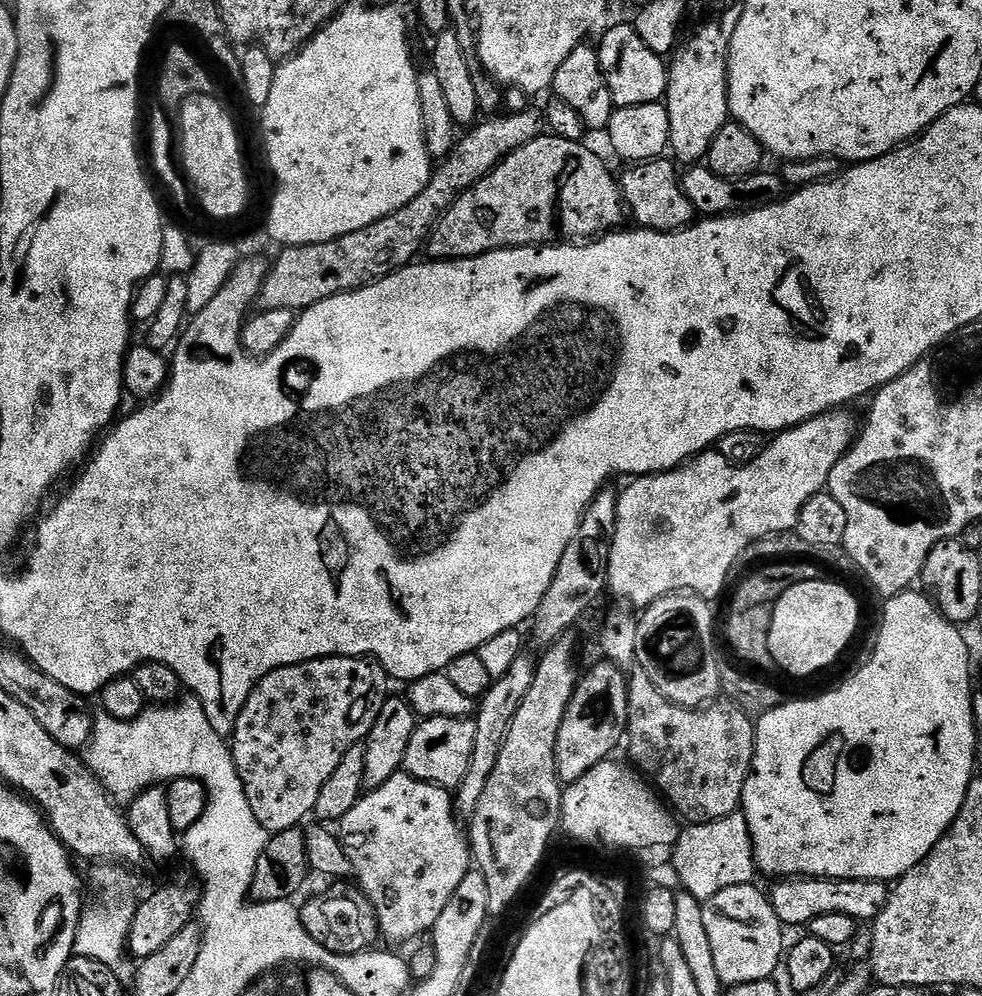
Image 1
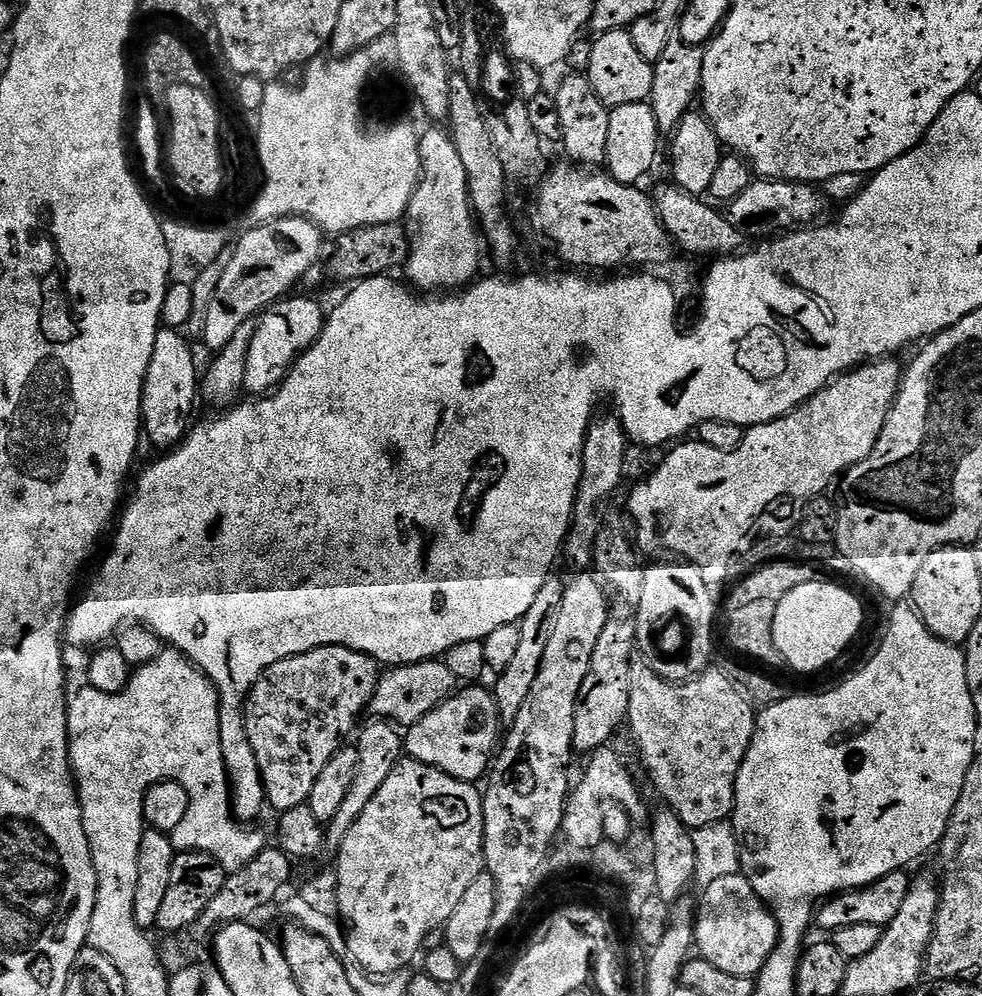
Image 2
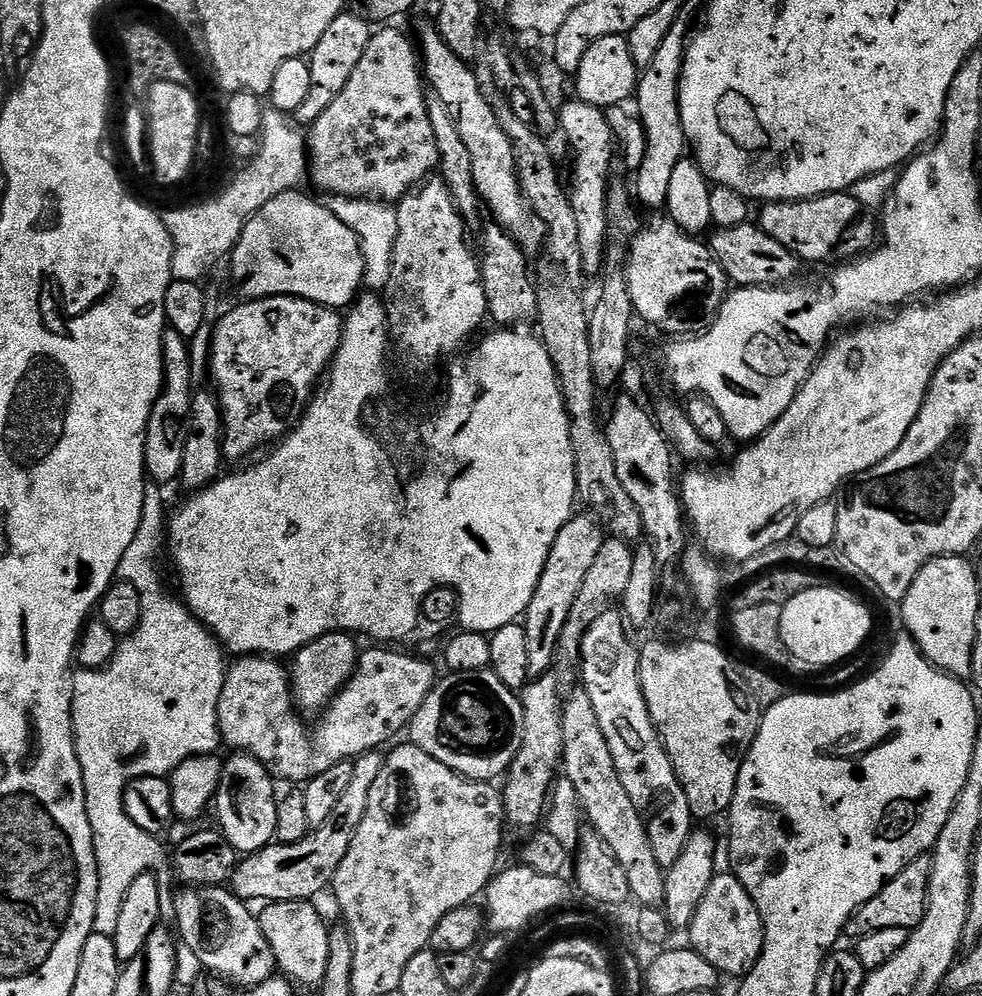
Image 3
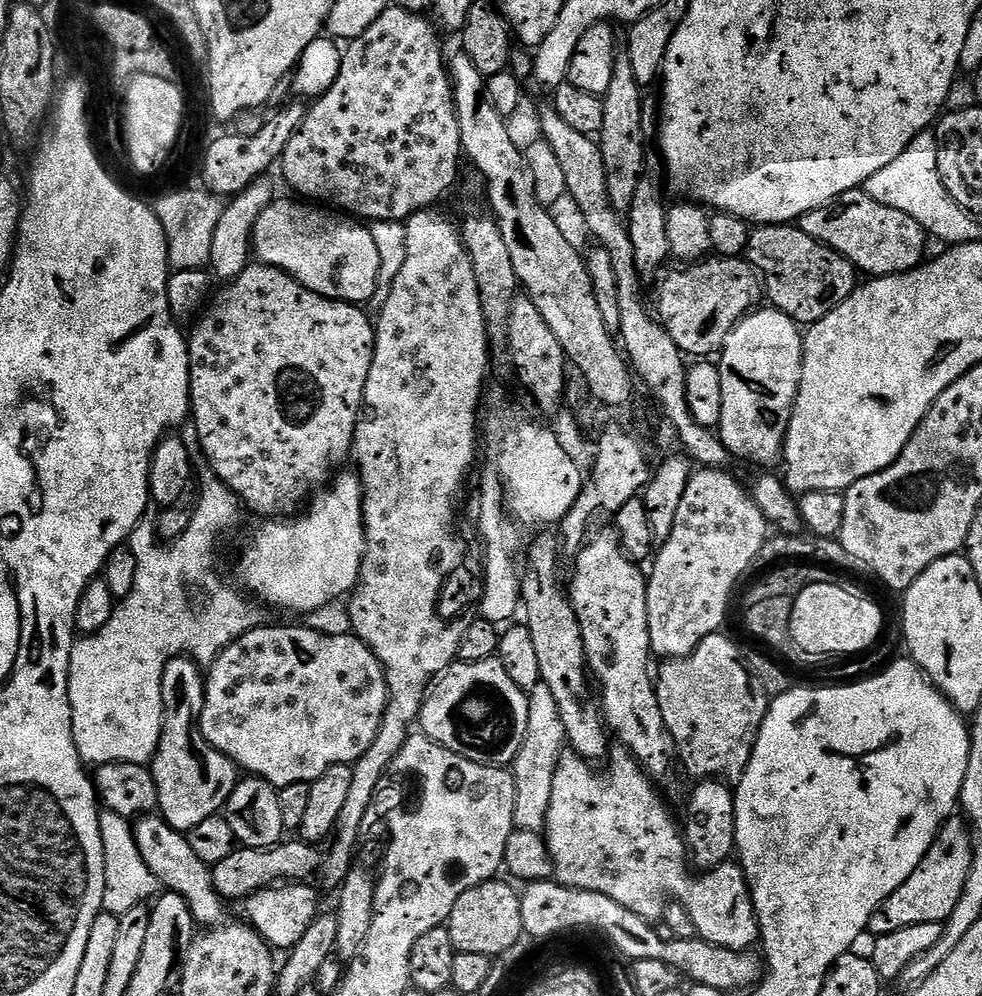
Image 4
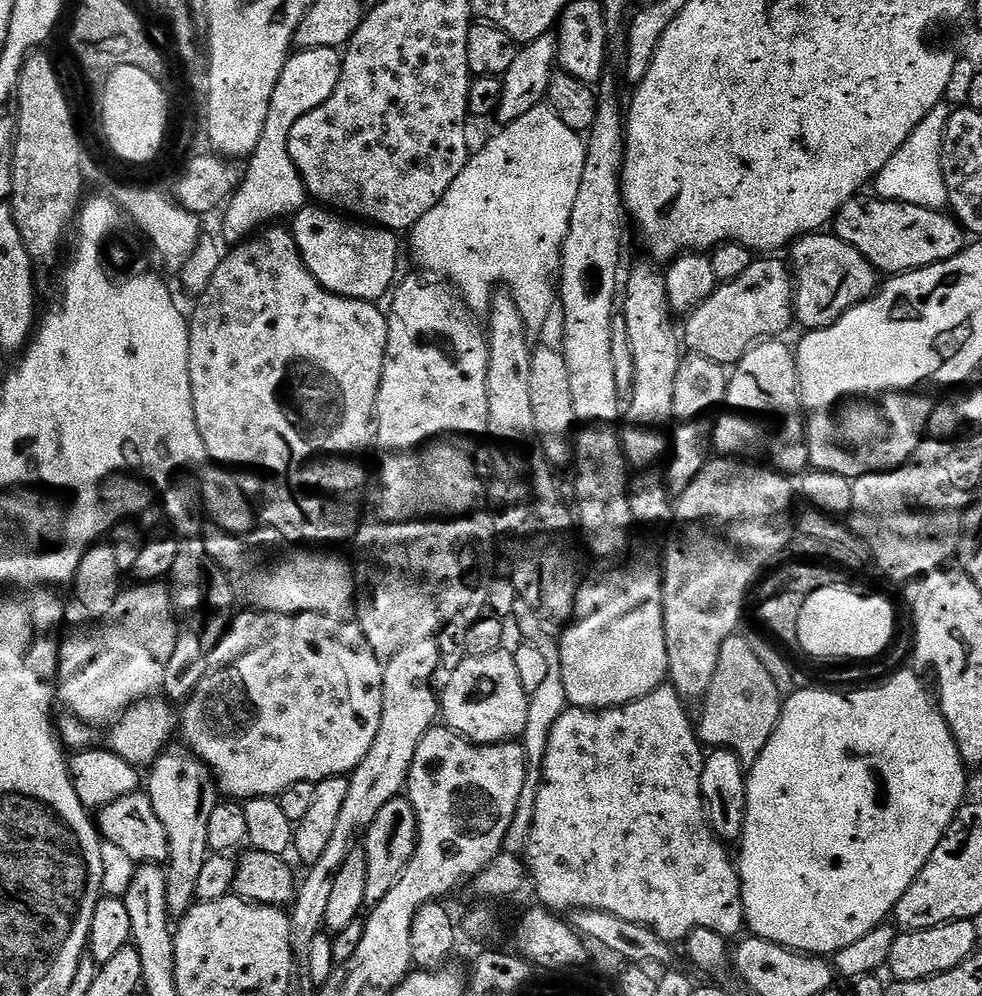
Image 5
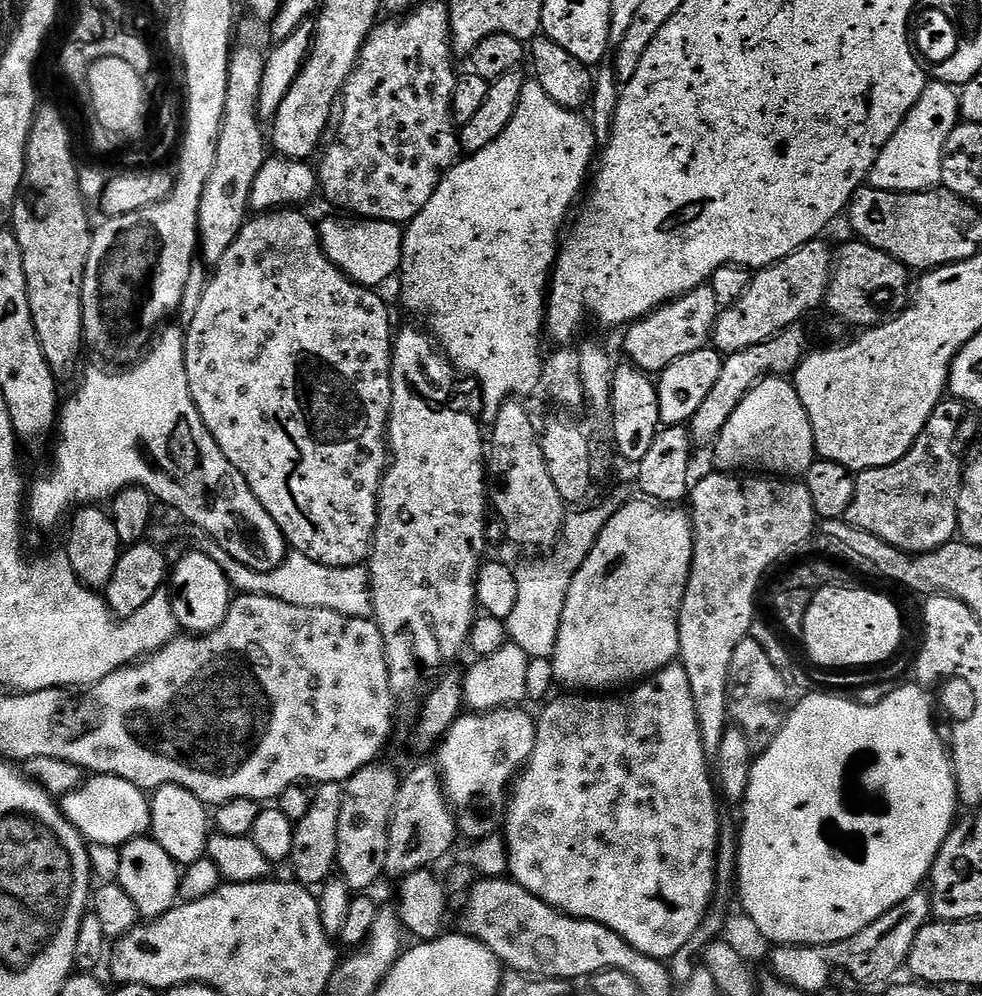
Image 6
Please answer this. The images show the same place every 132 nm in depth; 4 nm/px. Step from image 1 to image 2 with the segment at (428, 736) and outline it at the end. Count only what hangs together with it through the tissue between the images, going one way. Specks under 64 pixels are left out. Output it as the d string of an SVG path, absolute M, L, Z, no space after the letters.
M464 686L453 691L448 699L430 710L426 718L407 729L404 751L411 759L442 770L455 780L476 782L480 775L483 777L489 771L502 744L500 711L495 695L489 689L487 692L476 687L480 686Z

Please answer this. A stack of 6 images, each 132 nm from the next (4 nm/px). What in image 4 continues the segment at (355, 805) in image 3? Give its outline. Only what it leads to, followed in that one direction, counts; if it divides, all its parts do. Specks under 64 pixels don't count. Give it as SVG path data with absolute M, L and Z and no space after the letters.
M299 838L281 842L275 848L240 846L230 854L230 858L222 858L222 862L211 865L212 885L221 900L243 902L263 888L271 888L281 882L304 882L312 878L308 876L314 875L315 872L317 875L322 868L322 852L320 851L319 847L305 844Z

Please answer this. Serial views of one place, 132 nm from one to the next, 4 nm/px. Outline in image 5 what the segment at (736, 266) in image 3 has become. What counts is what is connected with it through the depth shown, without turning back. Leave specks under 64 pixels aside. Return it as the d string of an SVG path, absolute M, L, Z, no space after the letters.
M821 230L801 236L790 248L790 271L794 281L794 320L804 330L825 328L838 322L844 312L858 306L863 300L869 300L878 291L875 266L862 254L858 254L854 246L842 242L835 234L828 233L827 236L826 233L827 231Z

